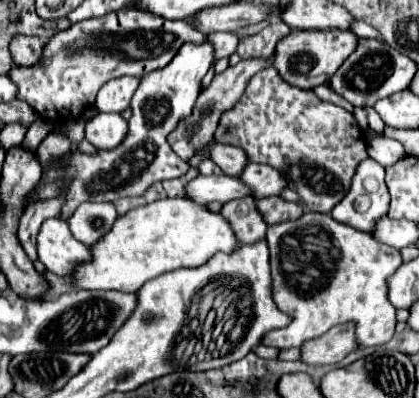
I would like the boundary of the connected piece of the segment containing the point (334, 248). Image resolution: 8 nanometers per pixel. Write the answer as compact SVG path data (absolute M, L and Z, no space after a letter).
M311 211L303 213L297 221L271 225L265 237L271 251L271 277L273 277L271 295L277 309L291 317L291 323L283 329L265 333L261 341L263 345L271 345L279 349L301 347L305 341L321 337L331 327L347 321L357 323L355 333L361 347L383 345L393 337L395 333L393 327L397 325L397 317L395 317L395 307L387 297L387 279L401 265L401 255L397 249L375 241L369 233L357 231L345 223L335 221L329 213L311 213Z

